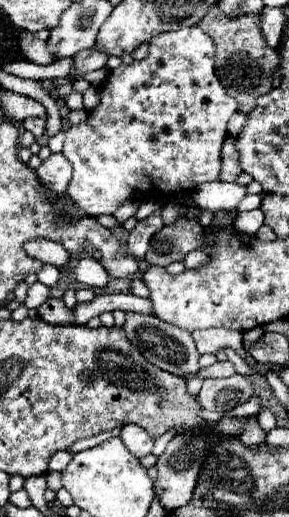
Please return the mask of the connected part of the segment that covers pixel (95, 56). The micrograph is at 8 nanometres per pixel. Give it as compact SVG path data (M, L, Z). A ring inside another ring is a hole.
M96 46L92 50L82 50L80 54L74 56L74 70L70 76L82 74L82 72L90 72L90 70L98 70L104 68L108 62L108 54L104 54L102 50L98 50Z

